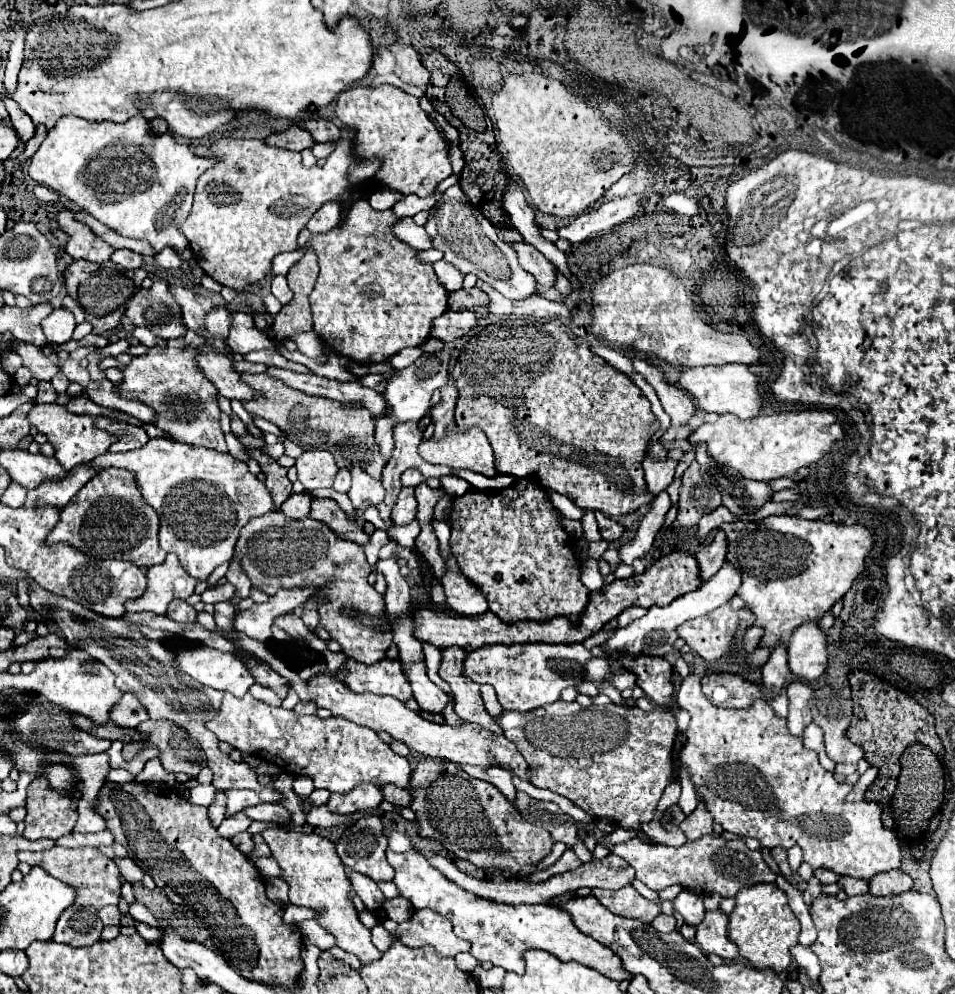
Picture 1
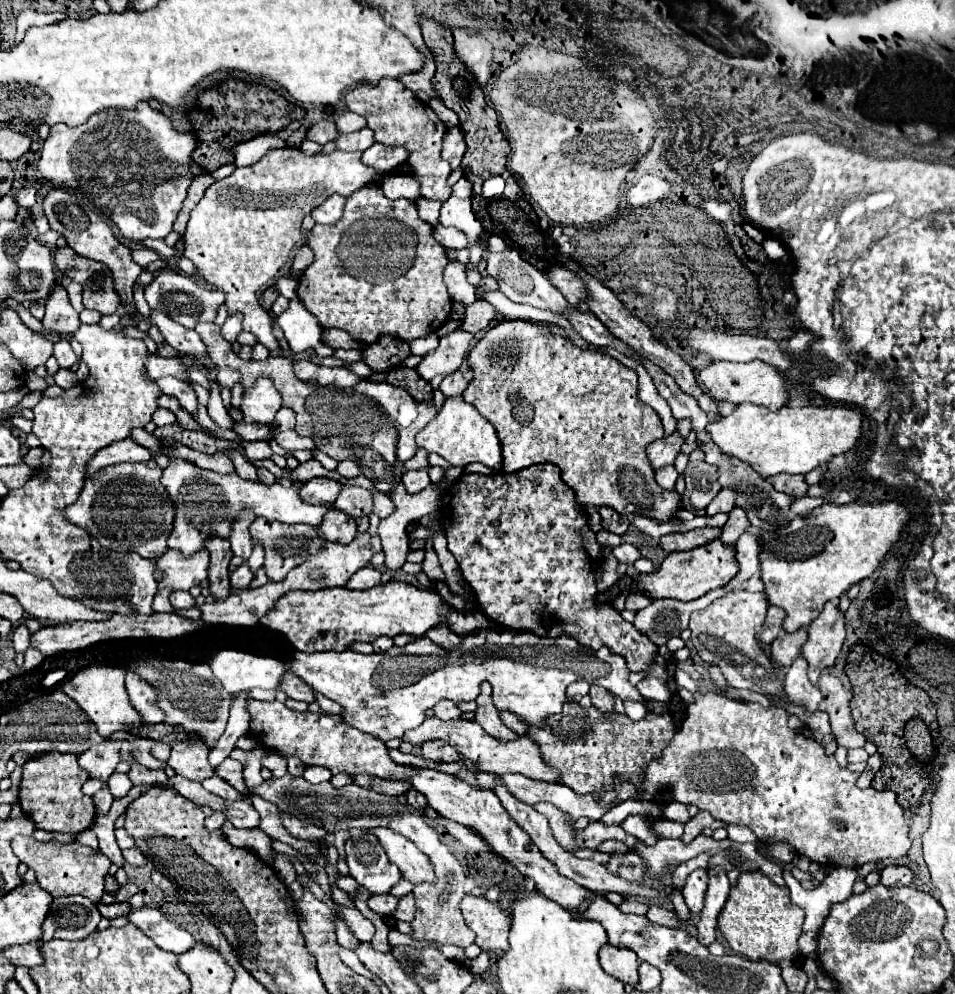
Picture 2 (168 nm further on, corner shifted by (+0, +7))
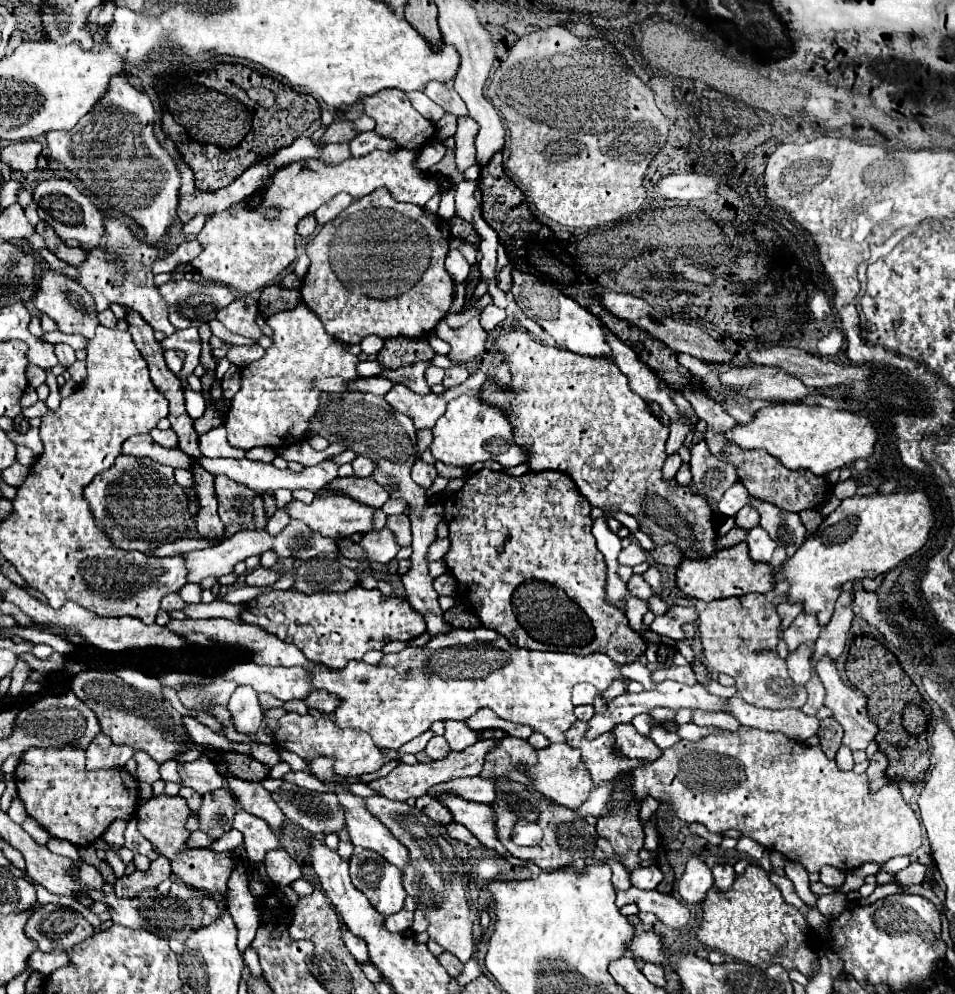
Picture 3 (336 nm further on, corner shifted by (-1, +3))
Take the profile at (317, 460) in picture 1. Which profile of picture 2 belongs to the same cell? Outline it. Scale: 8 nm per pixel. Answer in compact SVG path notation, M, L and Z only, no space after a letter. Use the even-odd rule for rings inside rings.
M345 486L345 492L341 492L341 496L337 498L335 508L343 510L353 518L369 516L373 510L373 494L357 486Z

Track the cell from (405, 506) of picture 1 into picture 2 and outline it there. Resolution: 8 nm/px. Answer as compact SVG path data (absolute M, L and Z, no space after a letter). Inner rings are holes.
M429 468L405 472L403 478L401 478L401 482L405 484L407 494L417 494L417 492L421 492L423 488L427 488L431 484L431 480L429 480Z

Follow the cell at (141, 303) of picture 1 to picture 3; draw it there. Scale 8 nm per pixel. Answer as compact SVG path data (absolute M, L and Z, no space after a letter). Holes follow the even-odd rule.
M170 280L158 286L168 304L168 316L174 328L200 328L216 318L216 312L230 304L236 294L218 284L206 284L196 280Z

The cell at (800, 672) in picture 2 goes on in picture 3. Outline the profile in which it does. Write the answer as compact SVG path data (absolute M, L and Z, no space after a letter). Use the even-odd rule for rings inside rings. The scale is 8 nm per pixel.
M802 644L796 652L790 652L788 656L788 674L794 680L794 684L804 686L810 680L810 656L812 656L812 644Z

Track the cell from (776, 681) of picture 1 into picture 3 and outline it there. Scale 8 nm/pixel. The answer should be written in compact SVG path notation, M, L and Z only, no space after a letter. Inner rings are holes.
M800 614L784 632L782 640L788 646L788 652L794 652L800 644L812 644L820 634L818 620L808 614Z

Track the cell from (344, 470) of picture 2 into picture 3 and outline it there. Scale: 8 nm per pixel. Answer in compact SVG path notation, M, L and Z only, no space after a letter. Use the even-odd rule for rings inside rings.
M358 456L358 458L352 462L352 468L354 468L354 476L366 478L366 476L370 476L370 472L372 472L372 460L370 460L370 458L364 458L364 456Z

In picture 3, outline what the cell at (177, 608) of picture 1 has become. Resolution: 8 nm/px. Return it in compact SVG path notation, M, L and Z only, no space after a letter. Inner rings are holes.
M168 594L162 598L162 610L166 610L166 612L174 612L174 610L180 610L184 606L186 606L186 602L178 594Z

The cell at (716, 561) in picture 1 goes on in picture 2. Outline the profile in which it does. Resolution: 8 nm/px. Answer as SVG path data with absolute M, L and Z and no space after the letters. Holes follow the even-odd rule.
M735 506L731 512L729 512L729 520L727 524L723 526L723 534L721 534L721 542L723 544L735 544L737 538L749 528L749 518L747 518L747 512L739 506Z

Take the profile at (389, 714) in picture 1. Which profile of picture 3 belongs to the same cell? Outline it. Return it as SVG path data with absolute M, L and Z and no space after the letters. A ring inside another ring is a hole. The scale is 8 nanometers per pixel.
M550 744L548 748L536 752L538 752L538 764L526 768L526 776L530 776L532 786L538 788L546 798L556 800L566 808L574 810L576 806L580 806L588 798L588 792L592 790L592 780L584 764L580 762L578 748L570 748L568 744Z

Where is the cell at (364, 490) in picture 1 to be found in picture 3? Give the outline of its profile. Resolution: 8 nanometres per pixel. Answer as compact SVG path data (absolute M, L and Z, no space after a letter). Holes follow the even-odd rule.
M406 514L402 516L388 516L386 528L394 532L394 538L400 546L410 546L412 534L410 534L410 518Z

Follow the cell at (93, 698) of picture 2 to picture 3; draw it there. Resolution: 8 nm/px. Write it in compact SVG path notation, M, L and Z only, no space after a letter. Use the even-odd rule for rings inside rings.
M88 670L72 678L70 690L98 716L102 732L114 740L114 744L128 744L134 750L148 752L158 764L184 752L184 742L190 740L186 734L180 714L170 702L154 700L150 694L134 690L114 672Z

